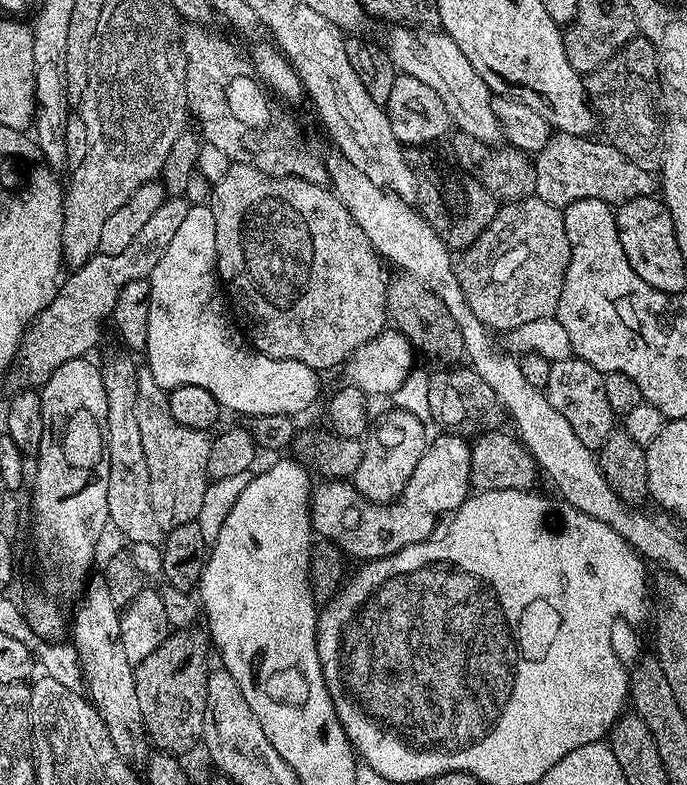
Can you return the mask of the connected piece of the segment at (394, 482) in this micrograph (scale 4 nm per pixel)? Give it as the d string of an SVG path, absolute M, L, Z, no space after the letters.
M393 407L380 421L371 425L370 431L363 437L364 453L362 462L358 462L358 470L354 477L356 489L358 489L372 504L392 504L406 490L410 478L414 474L414 466L418 466L418 458L427 450L430 443L429 433L424 433L426 424L408 413L404 409Z

